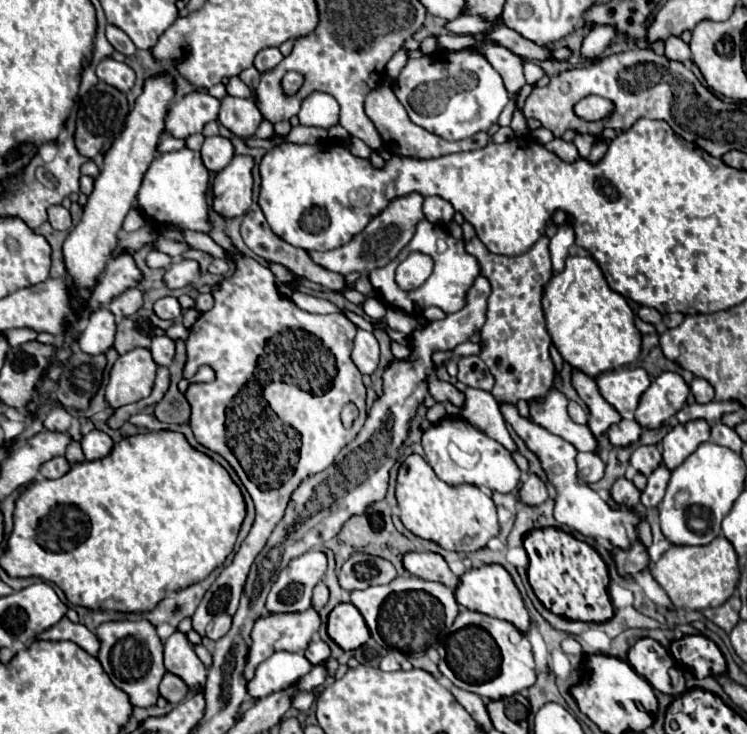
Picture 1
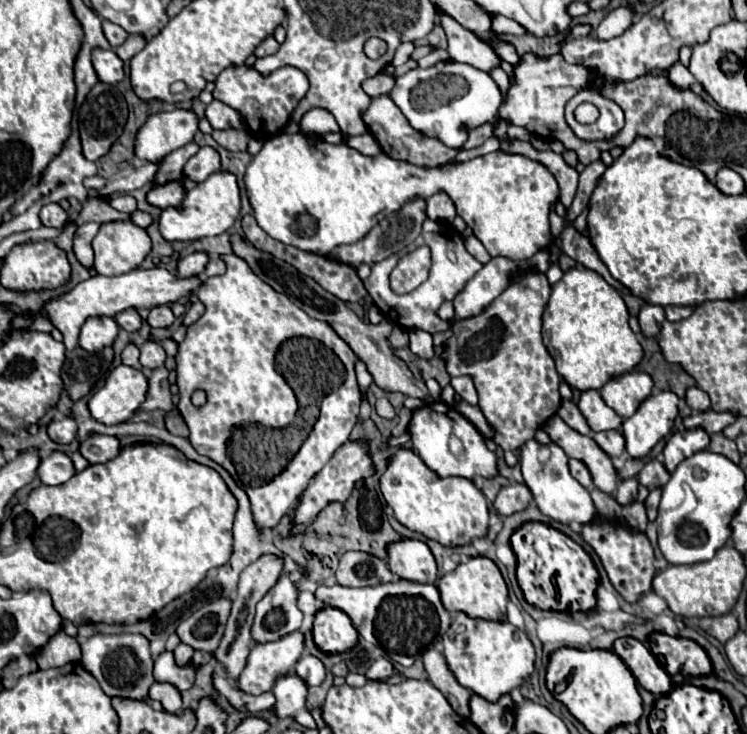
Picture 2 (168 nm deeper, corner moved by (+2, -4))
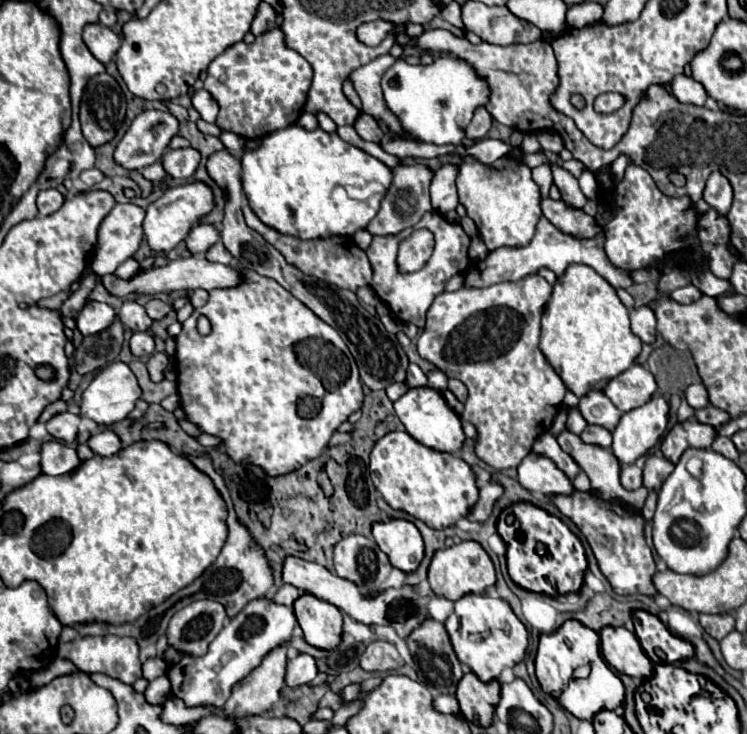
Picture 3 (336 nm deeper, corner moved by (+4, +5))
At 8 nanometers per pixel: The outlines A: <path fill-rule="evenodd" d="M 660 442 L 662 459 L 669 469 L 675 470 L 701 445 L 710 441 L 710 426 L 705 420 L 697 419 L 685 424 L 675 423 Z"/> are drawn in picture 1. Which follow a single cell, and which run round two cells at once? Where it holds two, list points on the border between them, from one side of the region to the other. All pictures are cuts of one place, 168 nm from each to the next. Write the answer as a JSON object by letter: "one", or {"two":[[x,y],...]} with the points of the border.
{"A":"one"}

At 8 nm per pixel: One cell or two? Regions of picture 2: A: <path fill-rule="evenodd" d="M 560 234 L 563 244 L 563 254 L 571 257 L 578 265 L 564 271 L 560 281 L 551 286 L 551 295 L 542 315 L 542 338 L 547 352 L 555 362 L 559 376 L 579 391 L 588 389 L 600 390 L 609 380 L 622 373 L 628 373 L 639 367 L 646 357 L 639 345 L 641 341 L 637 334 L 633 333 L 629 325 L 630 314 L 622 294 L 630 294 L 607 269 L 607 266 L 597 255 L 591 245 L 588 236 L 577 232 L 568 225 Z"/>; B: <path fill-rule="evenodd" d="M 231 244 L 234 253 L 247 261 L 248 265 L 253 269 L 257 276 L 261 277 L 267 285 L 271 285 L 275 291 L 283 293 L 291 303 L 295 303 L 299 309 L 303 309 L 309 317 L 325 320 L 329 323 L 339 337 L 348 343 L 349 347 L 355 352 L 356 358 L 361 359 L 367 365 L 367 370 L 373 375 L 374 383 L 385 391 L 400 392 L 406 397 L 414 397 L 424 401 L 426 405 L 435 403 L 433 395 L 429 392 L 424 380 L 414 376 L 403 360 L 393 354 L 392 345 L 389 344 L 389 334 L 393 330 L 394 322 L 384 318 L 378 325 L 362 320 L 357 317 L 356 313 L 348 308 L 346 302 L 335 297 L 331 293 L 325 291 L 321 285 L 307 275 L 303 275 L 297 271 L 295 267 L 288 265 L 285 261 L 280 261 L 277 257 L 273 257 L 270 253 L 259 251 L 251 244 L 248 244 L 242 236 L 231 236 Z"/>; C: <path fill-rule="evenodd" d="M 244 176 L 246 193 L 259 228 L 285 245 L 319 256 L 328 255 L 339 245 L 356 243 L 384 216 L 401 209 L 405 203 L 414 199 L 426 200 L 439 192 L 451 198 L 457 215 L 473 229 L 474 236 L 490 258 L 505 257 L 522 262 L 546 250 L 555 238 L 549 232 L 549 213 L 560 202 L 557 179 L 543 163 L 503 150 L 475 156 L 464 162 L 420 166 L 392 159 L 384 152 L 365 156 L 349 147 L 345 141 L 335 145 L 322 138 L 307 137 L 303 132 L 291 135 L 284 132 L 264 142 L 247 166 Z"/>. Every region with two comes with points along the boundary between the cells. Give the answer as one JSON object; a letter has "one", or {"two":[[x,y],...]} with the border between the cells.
{"A":{"two":[[578,264],[598,272],[622,293]]},"B":"one","C":"one"}

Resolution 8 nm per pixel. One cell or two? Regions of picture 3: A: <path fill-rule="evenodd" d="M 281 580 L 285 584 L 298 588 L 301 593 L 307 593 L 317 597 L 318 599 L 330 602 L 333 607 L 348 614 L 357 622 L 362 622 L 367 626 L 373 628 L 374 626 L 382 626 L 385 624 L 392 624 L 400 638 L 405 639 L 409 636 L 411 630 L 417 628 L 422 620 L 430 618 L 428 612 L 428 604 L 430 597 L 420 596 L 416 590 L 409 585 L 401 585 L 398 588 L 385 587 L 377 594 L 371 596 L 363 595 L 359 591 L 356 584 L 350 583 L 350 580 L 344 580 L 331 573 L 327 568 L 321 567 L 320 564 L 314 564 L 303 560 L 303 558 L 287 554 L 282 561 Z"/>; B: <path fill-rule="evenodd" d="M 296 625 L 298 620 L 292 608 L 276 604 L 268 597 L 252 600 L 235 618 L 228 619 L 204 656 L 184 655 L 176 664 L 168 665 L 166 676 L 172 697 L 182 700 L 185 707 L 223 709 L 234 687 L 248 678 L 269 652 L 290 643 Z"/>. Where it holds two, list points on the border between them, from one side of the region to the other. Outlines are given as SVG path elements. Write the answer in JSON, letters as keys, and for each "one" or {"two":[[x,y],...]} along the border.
{"A":"one","B":"one"}

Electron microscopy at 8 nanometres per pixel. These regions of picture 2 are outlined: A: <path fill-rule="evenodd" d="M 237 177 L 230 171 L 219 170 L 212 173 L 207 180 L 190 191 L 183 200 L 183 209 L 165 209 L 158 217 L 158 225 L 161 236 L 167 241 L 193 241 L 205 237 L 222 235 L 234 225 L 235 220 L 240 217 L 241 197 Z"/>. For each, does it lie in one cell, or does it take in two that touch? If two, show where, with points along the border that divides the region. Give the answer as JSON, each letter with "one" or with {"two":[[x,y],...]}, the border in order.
{"A":"one"}

